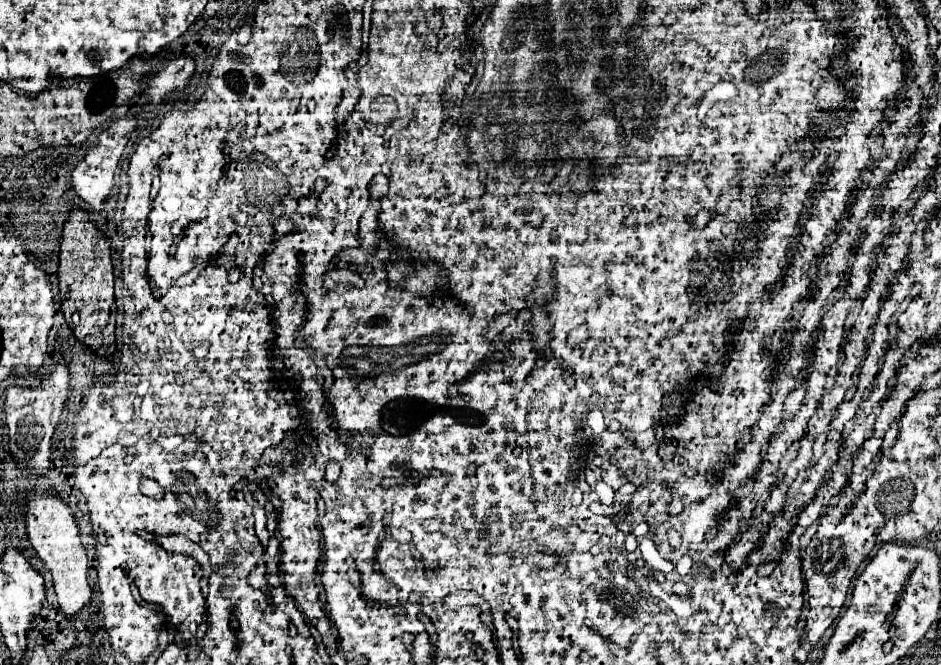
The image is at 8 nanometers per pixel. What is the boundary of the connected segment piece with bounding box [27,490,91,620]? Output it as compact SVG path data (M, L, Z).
M55 490L49 492L49 496L33 494L27 504L27 536L43 562L43 566L53 576L53 586L57 594L57 602L61 606L61 612L71 620L79 614L79 610L91 600L91 586L87 582L87 552L79 538L77 522L69 510L69 506L55 496Z

